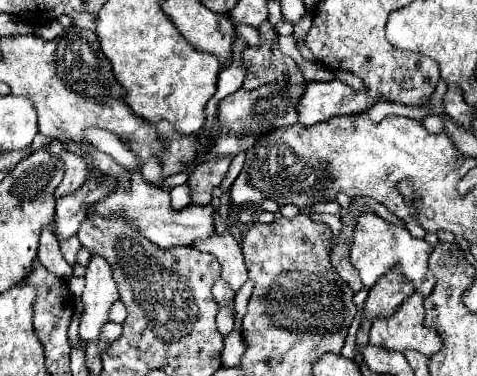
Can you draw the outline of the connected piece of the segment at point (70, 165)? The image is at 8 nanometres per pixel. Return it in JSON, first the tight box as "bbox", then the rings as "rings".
{"bbox":[45,143,95,197],"rings":[[[51,143],[49,147],[45,147],[47,151],[51,151],[55,157],[63,157],[65,161],[65,179],[61,181],[61,185],[57,187],[55,197],[65,197],[65,195],[73,195],[77,189],[81,189],[89,179],[93,179],[95,171],[89,169],[89,165],[83,161],[83,157],[65,151],[59,143]]]}

